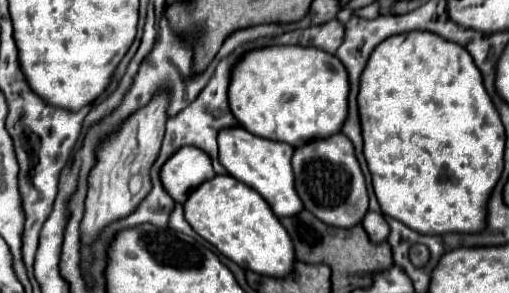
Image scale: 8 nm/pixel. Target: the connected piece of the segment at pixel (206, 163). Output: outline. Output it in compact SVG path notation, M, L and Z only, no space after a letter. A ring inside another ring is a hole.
M184 146L180 148L160 170L162 184L166 192L180 204L186 202L188 194L198 188L198 184L214 178L212 160L206 152L198 148Z

